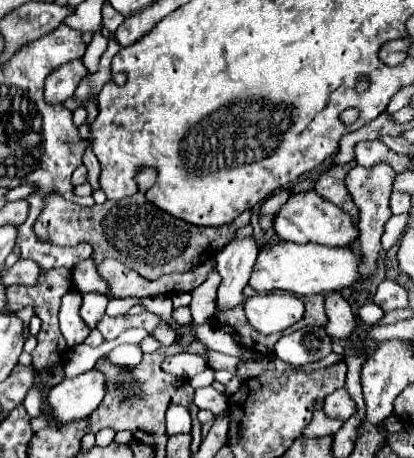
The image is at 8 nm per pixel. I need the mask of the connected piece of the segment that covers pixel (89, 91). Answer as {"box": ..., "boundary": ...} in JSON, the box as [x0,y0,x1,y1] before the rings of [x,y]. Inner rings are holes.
{"box":[74,40,120,106],"boundary":[[[110,40],[106,52],[104,52],[102,58],[100,58],[100,68],[98,68],[98,72],[88,74],[88,78],[84,78],[84,80],[78,84],[78,88],[76,88],[76,92],[74,92],[74,100],[76,100],[80,106],[84,106],[88,100],[94,100],[94,102],[96,102],[100,88],[112,78],[112,74],[110,74],[110,62],[112,62],[112,58],[114,58],[114,54],[116,54],[118,50],[120,50],[120,46],[118,46],[114,40]]]}

